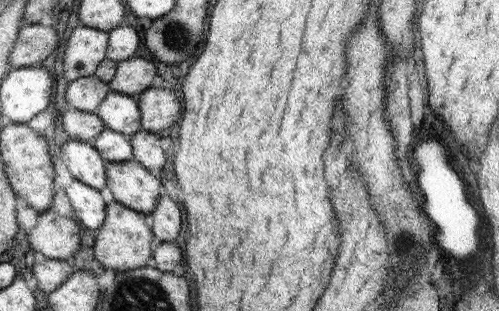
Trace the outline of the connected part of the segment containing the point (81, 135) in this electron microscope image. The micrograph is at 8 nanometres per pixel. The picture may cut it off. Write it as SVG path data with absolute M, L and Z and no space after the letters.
M67 108L60 115L62 129L65 130L70 140L84 141L92 144L96 137L106 127L105 123L93 113L84 113L74 108Z

